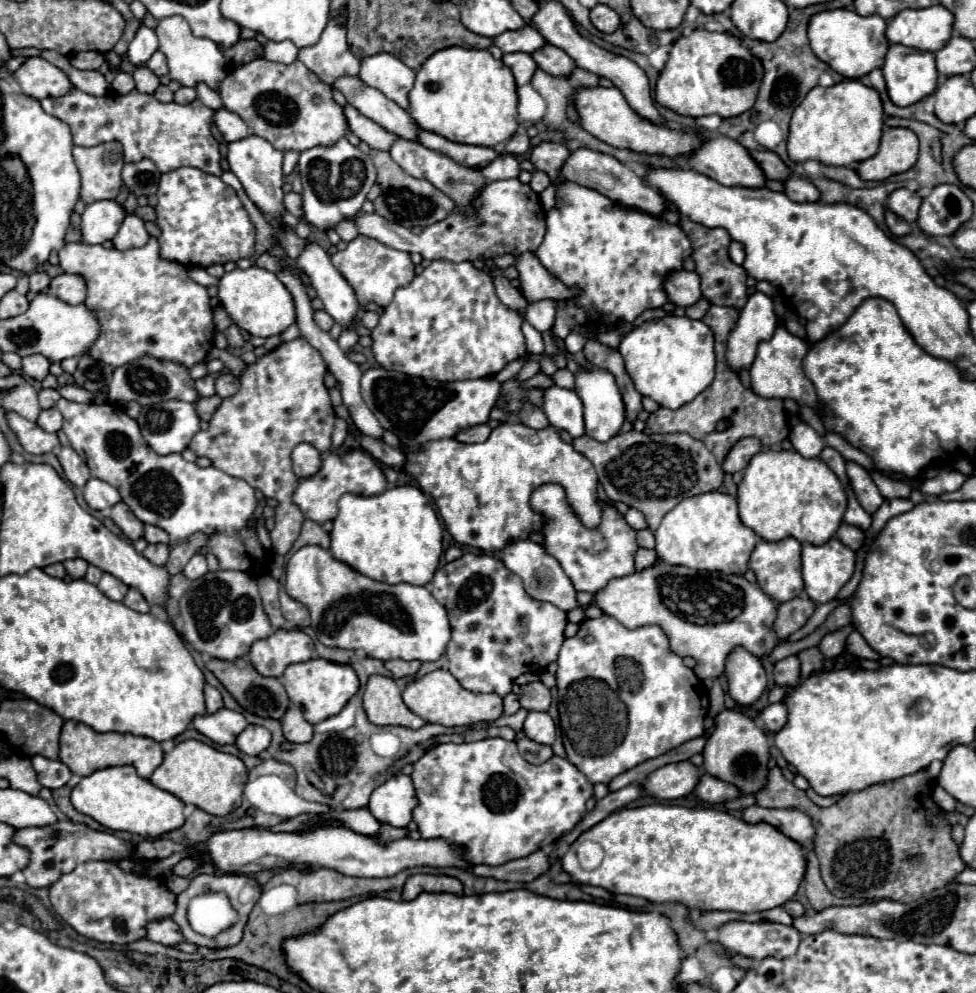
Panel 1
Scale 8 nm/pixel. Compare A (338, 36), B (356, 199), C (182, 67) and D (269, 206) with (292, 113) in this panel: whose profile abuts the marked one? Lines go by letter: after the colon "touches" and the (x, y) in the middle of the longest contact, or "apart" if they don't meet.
A: touches (314, 73)
B: touches (322, 145)
C: touches (224, 78)
D: touches (268, 142)

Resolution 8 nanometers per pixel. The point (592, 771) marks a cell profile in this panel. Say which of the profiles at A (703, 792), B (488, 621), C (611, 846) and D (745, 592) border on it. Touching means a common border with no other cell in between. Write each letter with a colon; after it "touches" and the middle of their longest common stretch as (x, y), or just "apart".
A: apart
B: touches (560, 649)
C: apart
D: touches (646, 625)

